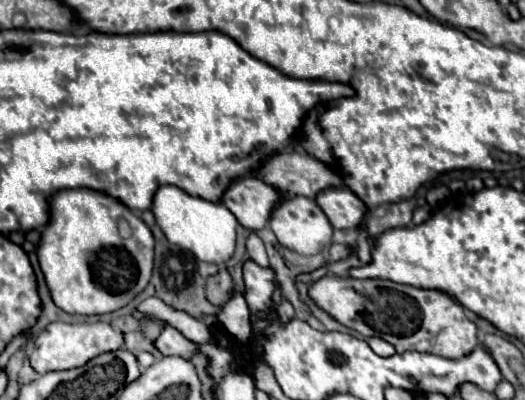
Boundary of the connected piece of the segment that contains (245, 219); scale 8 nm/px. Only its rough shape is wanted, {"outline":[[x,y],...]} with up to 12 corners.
{"outline":[[252,175],[236,179],[222,203],[250,231],[264,229],[282,201]]}

